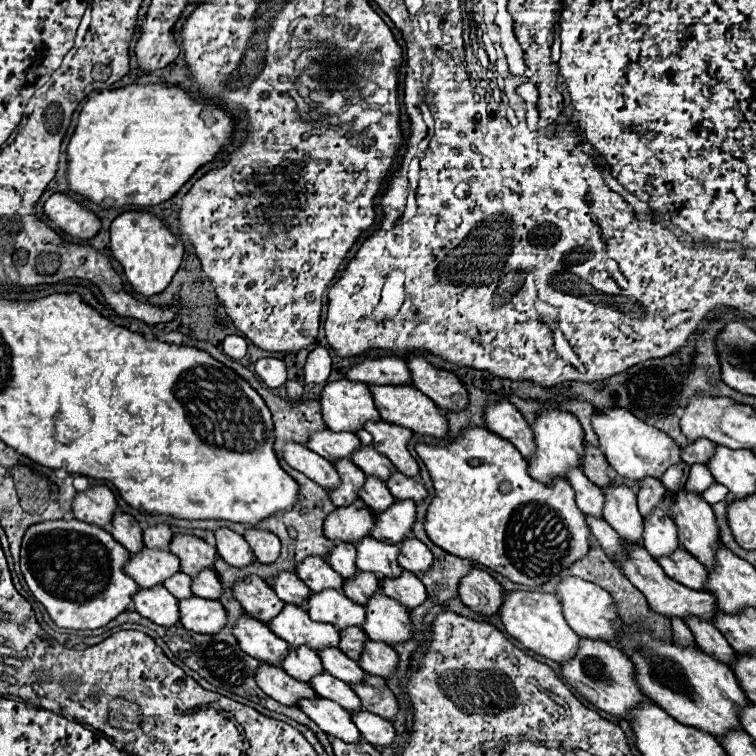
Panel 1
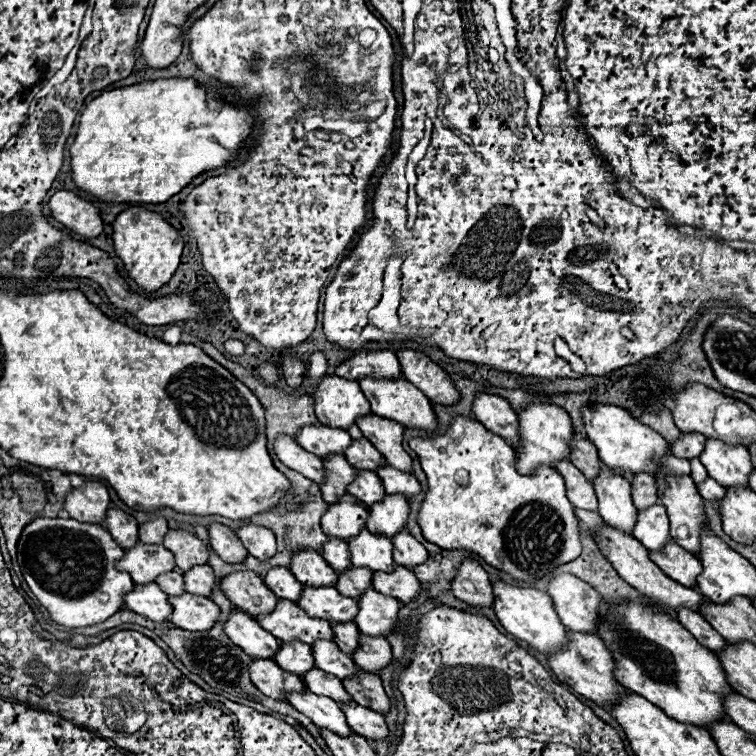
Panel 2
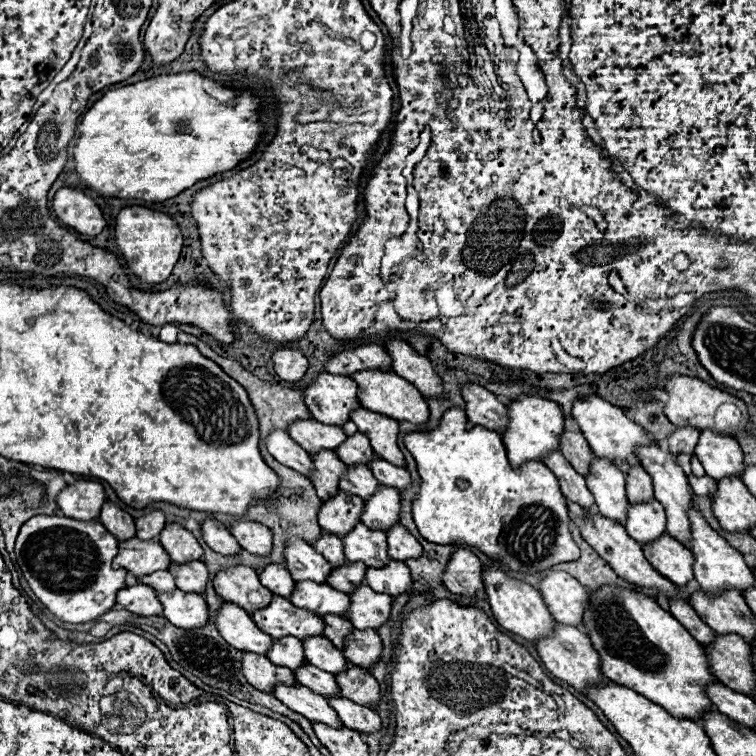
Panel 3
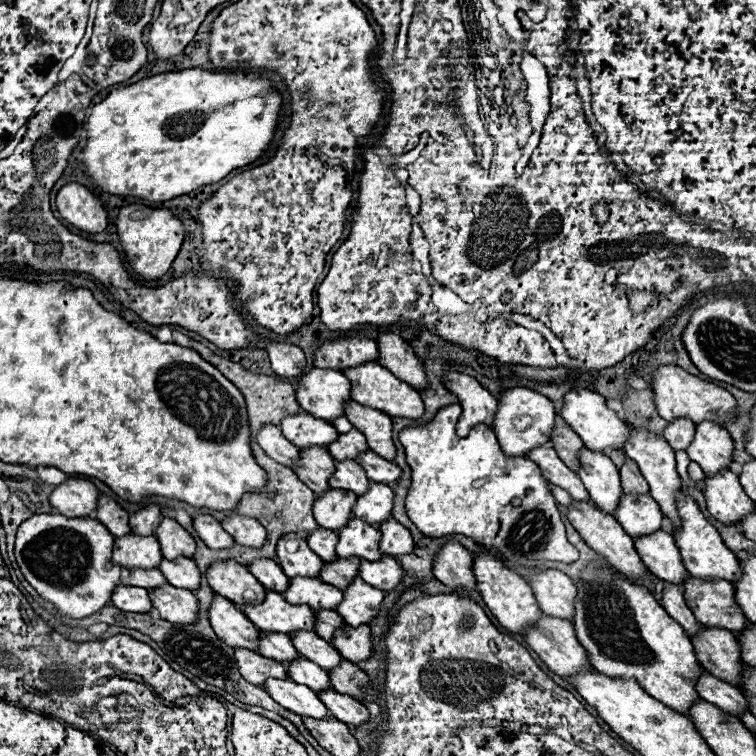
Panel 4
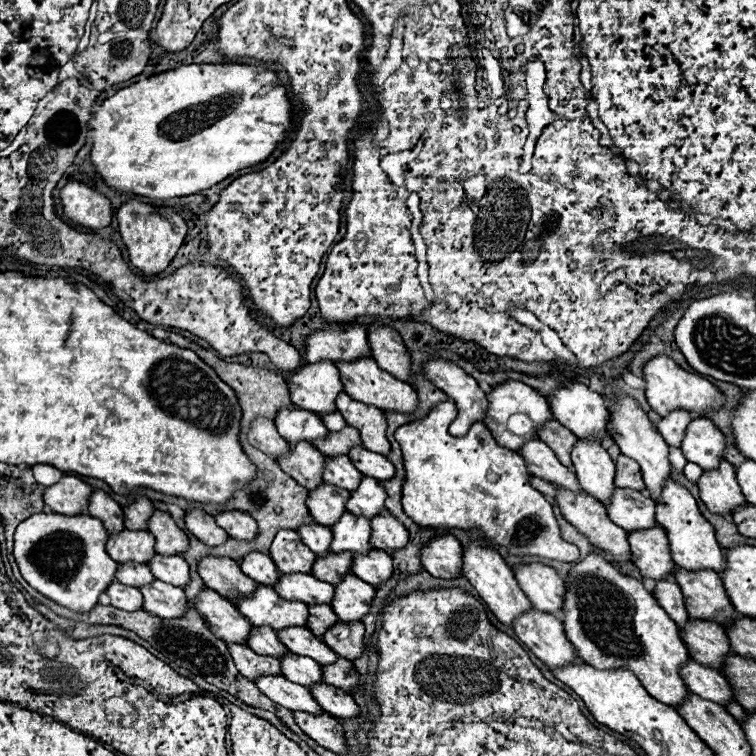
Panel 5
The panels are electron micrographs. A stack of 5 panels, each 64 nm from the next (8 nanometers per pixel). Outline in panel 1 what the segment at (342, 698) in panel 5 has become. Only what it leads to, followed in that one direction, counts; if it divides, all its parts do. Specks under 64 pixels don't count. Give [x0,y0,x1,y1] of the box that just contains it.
[350,710,394,746]

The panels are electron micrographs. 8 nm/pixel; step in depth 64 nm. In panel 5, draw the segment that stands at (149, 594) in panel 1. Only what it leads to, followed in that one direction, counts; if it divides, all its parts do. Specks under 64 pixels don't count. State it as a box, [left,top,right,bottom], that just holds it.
[106,582,142,610]

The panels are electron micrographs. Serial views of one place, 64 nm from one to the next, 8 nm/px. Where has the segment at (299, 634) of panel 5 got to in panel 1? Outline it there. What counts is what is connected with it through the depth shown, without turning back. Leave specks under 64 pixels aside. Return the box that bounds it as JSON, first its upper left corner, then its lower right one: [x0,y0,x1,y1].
[318,646,364,684]

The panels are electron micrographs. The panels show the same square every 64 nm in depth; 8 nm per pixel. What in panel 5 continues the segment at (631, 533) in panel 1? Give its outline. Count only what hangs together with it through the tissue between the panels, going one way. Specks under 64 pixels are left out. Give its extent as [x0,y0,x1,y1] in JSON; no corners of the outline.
[572,438,614,502]

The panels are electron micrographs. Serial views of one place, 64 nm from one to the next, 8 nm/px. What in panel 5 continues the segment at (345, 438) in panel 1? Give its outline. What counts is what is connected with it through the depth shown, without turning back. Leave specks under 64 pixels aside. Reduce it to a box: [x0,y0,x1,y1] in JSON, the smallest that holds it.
[274,406,326,442]

